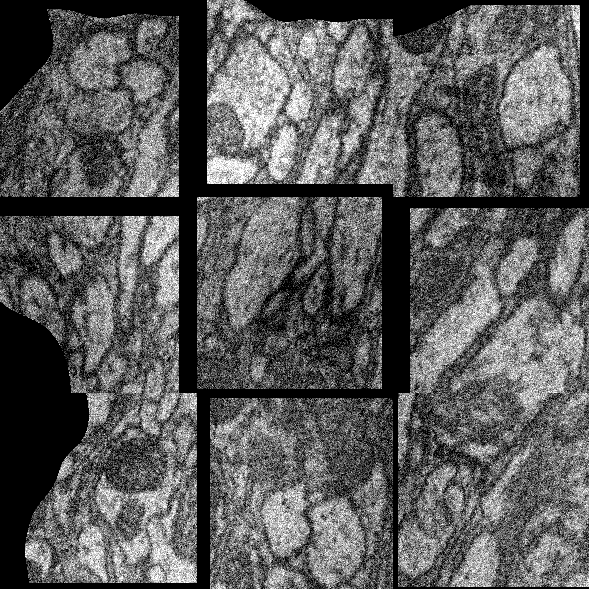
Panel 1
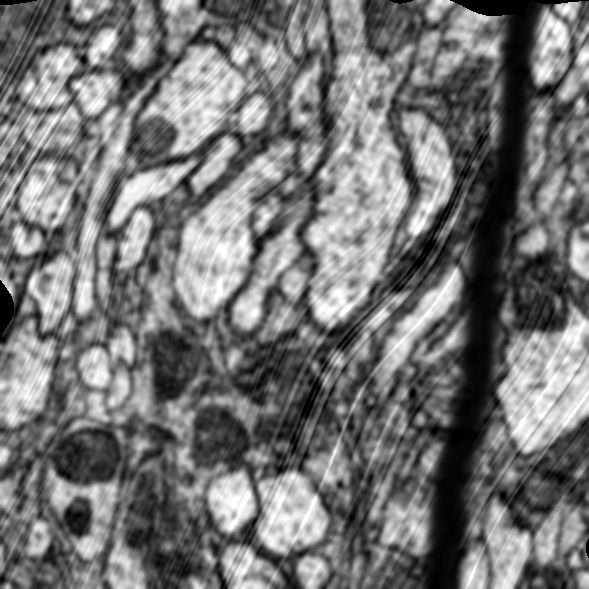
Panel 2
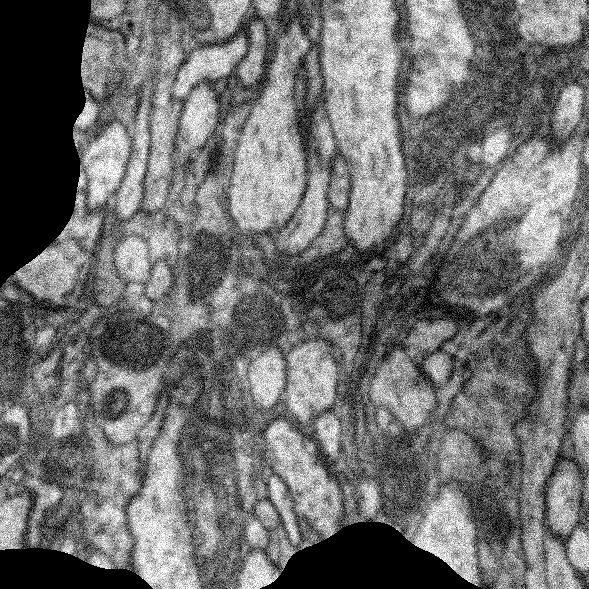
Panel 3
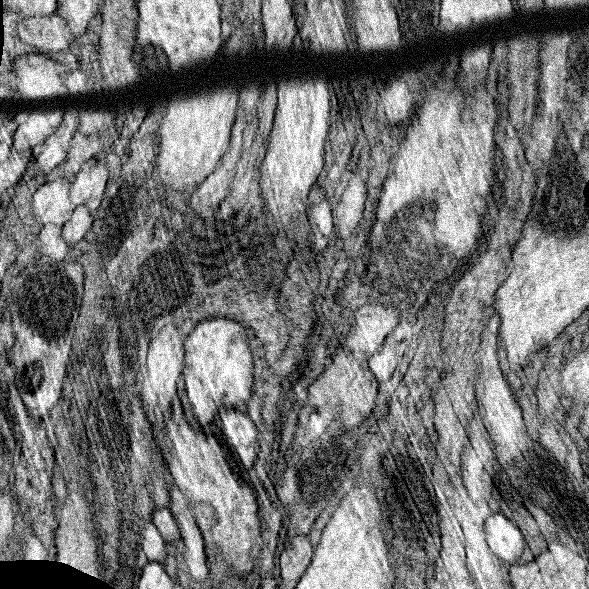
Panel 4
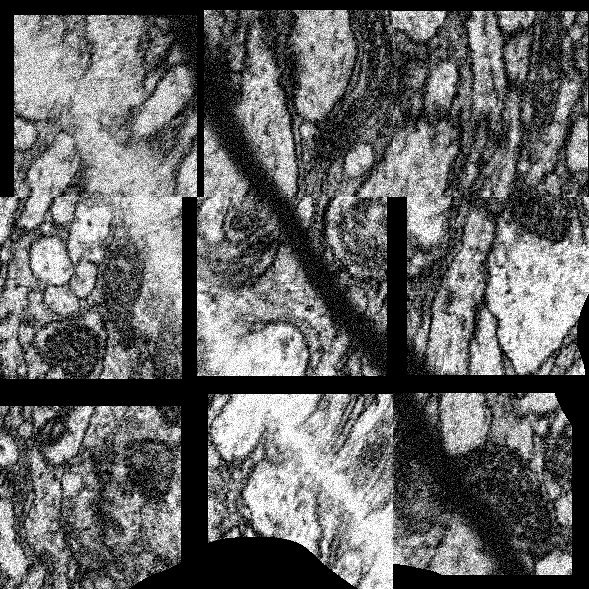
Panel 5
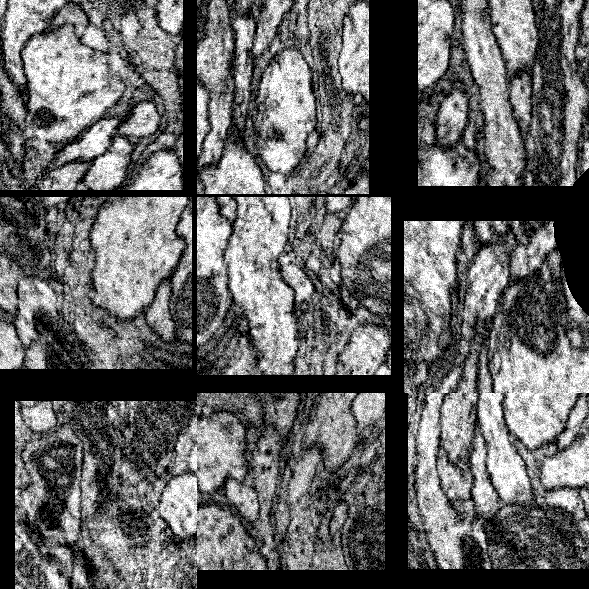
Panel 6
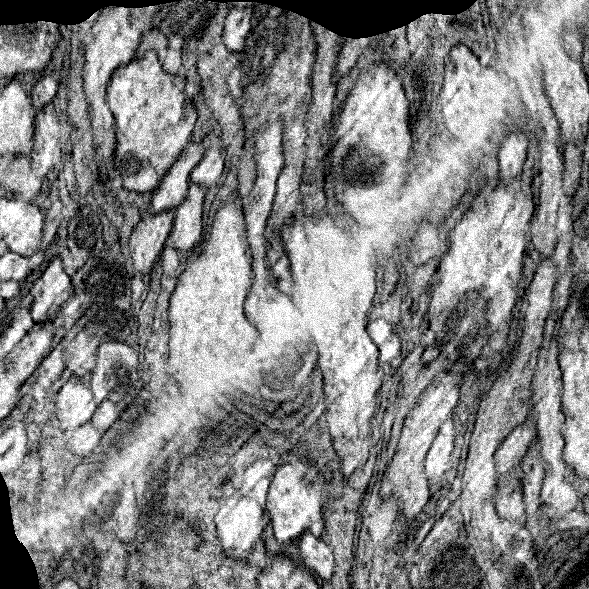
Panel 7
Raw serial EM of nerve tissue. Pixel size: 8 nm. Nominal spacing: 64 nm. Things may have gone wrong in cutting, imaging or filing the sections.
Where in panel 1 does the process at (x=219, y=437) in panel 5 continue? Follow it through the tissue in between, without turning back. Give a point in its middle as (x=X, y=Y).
(x=286, y=524)

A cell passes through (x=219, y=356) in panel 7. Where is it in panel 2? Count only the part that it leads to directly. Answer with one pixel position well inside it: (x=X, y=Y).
(x=212, y=254)

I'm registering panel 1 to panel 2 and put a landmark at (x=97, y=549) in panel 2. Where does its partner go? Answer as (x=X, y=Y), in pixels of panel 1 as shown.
(x=142, y=559)

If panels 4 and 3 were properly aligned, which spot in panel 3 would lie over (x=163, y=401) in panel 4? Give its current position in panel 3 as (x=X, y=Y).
(x=266, y=413)

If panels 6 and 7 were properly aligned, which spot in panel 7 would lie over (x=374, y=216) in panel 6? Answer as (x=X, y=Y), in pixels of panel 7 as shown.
(x=468, y=265)

